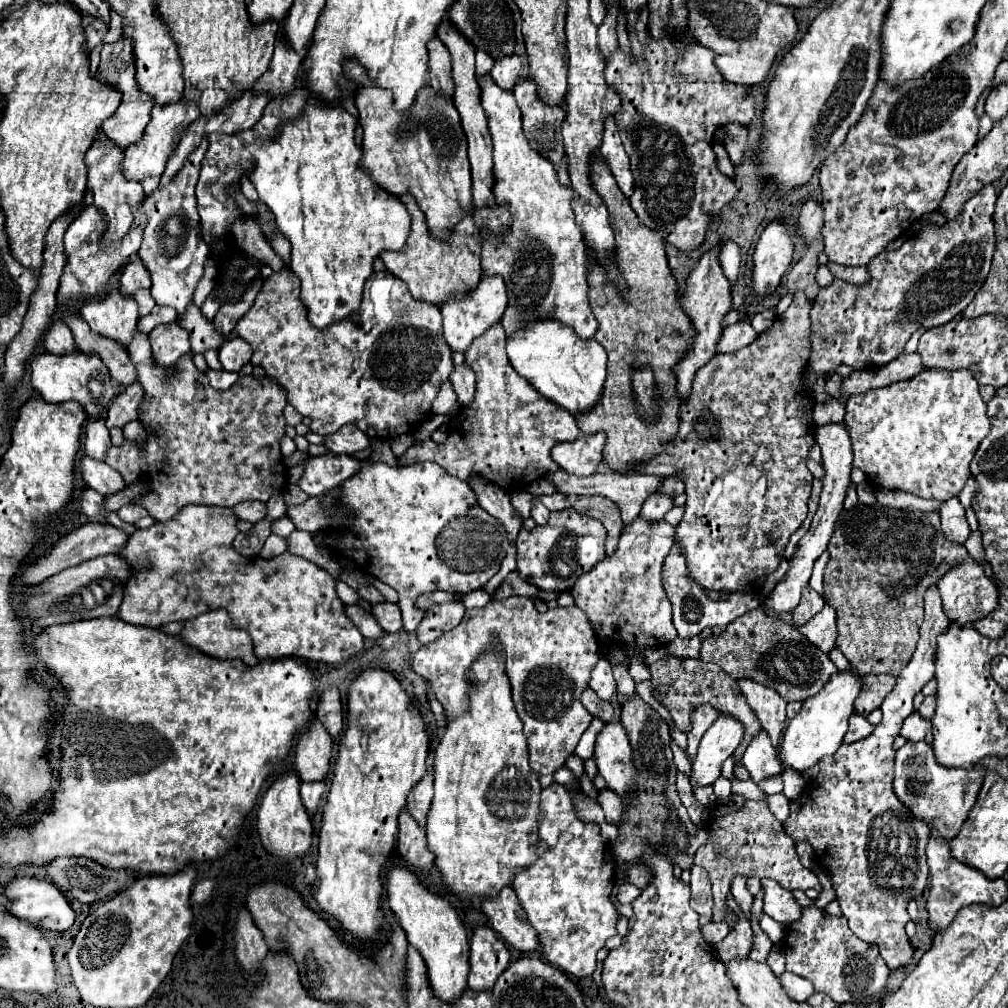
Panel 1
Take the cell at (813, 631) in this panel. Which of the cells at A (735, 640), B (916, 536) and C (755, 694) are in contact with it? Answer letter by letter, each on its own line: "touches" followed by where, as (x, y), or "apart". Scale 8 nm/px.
A: touches (811, 642)
B: touches (836, 621)
C: apart

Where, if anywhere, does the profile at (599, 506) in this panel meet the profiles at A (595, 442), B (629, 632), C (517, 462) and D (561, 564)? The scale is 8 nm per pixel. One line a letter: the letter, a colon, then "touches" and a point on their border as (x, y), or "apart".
A: apart
B: touches (617, 543)
C: apart
D: touches (600, 522)

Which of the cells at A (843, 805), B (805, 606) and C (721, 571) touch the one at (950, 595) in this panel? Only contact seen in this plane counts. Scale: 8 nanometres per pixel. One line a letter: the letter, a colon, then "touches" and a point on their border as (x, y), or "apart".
A: touches (941, 603)
B: apart
C: apart

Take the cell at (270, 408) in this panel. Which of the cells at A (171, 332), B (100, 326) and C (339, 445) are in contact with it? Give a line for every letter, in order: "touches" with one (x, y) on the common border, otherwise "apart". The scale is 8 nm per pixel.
A: touches (165, 368)
B: touches (132, 338)
C: apart

